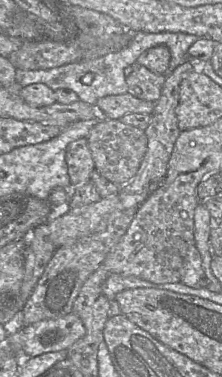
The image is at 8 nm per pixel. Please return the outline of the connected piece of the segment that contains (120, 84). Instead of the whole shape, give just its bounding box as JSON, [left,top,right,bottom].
[17,32,198,105]

